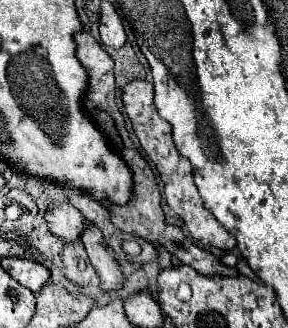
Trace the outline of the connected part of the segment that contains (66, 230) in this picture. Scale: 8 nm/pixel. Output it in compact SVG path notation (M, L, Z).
M58 204L46 212L48 230L66 242L78 242L82 228L86 228L86 218L72 204Z

